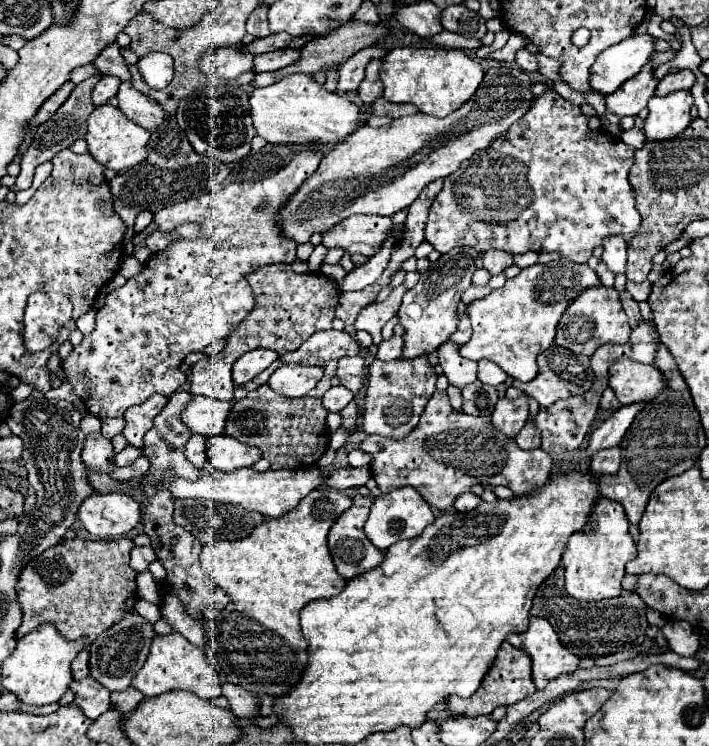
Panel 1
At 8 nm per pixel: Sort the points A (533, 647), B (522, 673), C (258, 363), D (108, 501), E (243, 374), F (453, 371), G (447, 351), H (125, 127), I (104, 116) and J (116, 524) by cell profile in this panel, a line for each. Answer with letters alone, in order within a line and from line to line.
A
B
C E
D J
F G
H I

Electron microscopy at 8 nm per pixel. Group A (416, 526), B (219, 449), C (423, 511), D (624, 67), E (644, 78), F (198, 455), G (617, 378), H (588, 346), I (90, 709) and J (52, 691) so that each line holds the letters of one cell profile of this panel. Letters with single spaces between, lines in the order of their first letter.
A C
B
D
E
F
G
H
I
J

